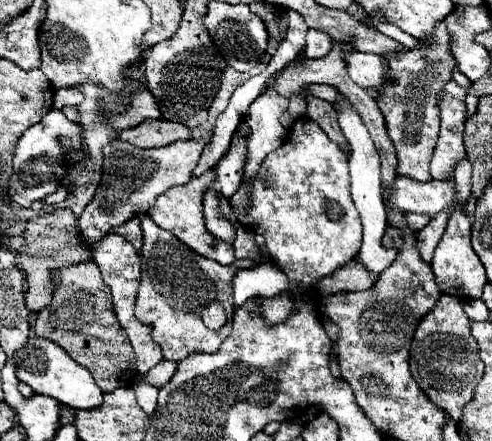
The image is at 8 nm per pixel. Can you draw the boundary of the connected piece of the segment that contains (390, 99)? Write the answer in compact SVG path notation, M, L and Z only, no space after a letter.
M438 22L432 40L420 40L420 48L382 56L388 64L388 76L378 90L378 108L384 114L388 136L396 148L400 176L408 176L418 182L430 182L430 158L438 142L440 132L440 100L444 84L452 78L450 70L456 66L450 56L450 36L446 36L446 24Z

